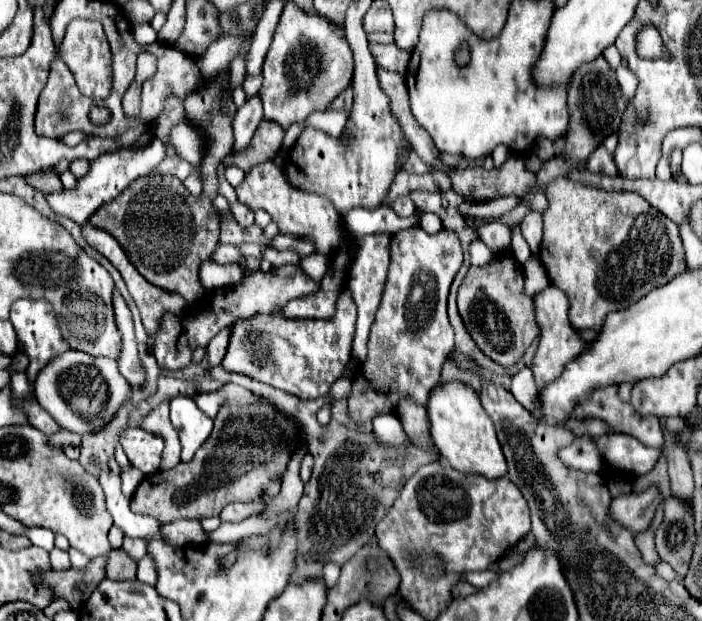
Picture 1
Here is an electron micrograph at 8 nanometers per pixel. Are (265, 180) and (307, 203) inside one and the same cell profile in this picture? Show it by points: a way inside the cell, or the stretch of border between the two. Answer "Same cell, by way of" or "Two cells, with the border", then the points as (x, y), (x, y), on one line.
Same cell, by way of (281, 200), (290, 210), (308, 199)

